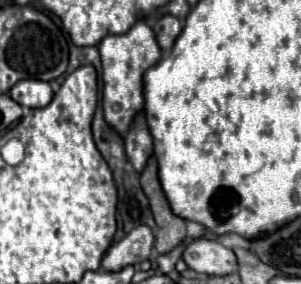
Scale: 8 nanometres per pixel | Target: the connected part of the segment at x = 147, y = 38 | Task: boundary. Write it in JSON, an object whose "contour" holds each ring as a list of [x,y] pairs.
{"contour":[[[138,20],[126,34],[122,36],[106,36],[100,42],[100,56],[102,56],[102,78],[104,78],[104,90],[102,90],[102,108],[104,108],[104,120],[120,134],[124,136],[130,128],[130,122],[134,122],[134,114],[140,114],[144,108],[144,96],[142,96],[142,76],[144,72],[154,66],[162,52],[154,40],[152,28]]]}

